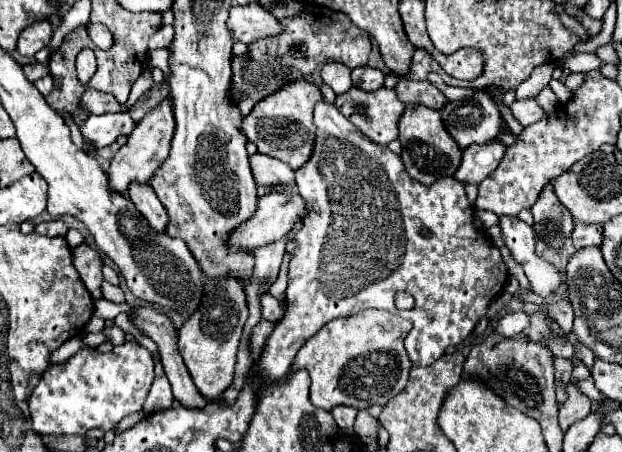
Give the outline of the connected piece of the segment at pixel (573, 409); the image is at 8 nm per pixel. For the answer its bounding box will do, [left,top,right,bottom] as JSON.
[559,383,593,431]

